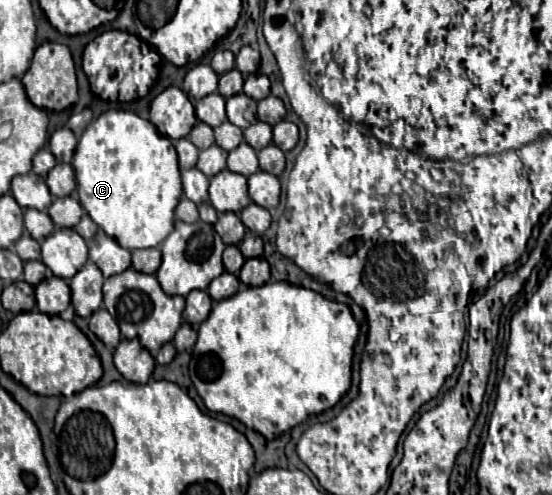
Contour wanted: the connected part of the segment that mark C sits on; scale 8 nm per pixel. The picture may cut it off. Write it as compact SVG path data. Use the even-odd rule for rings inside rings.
M127 110L103 112L97 120L93 120L85 128L75 148L71 164L75 170L77 194L83 210L105 234L115 238L119 246L125 246L127 250L159 246L173 232L175 226L173 210L181 198L177 152L169 138L165 138L149 120Z

